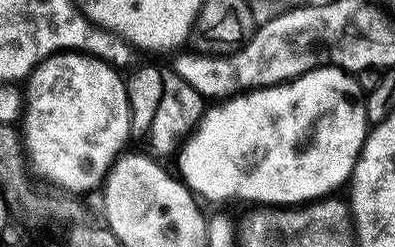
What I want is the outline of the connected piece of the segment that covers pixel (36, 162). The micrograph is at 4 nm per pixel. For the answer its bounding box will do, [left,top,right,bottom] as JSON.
[21,52,132,195]

